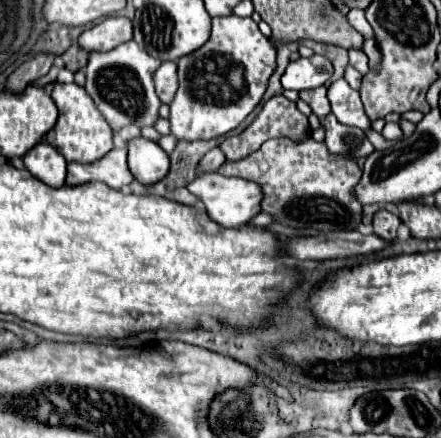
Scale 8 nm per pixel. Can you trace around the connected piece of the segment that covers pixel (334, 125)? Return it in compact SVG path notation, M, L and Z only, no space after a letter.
M327 114L327 116L319 118L319 120L321 120L321 126L327 132L325 144L329 146L329 152L343 154L343 156L359 160L363 156L369 156L375 150L371 146L371 142L367 140L363 130L341 124L333 114Z

